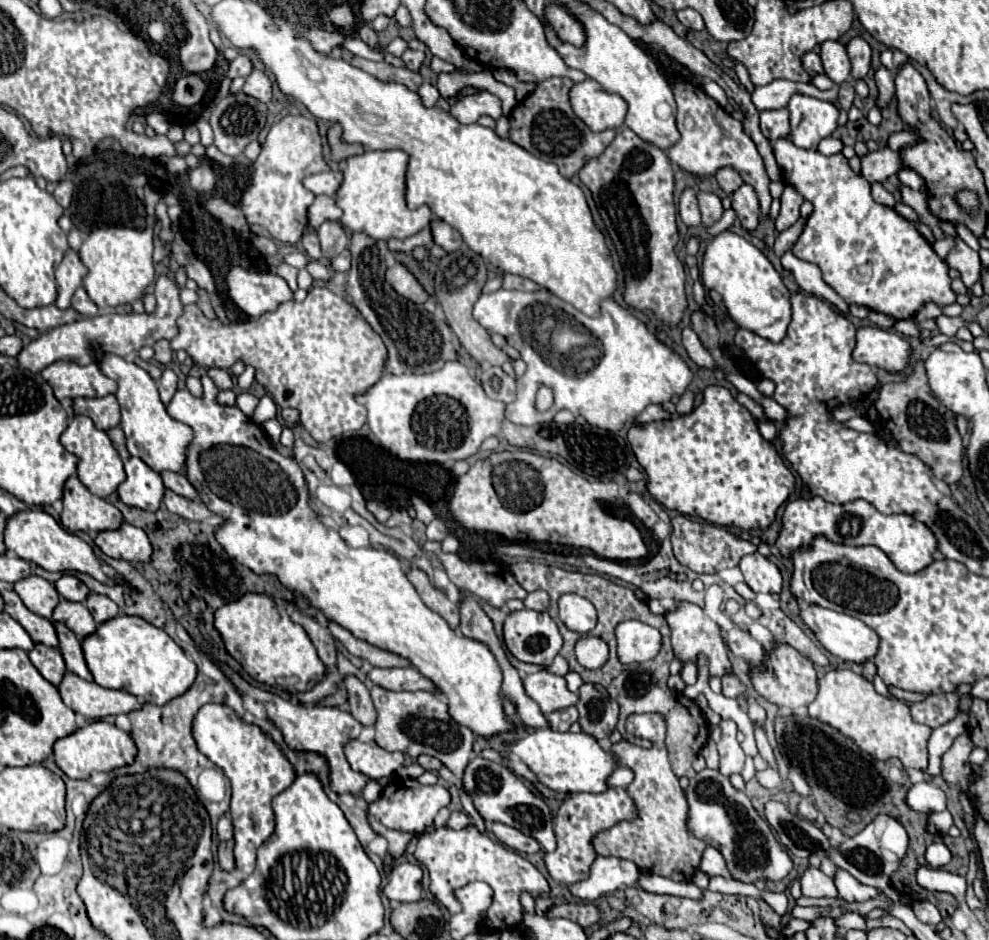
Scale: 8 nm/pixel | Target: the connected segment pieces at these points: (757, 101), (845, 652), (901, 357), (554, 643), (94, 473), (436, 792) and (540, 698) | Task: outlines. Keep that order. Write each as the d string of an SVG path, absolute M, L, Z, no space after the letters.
M774 80L766 86L754 88L754 92L750 96L758 110L772 110L772 108L776 110L776 108L784 108L792 94L804 94L804 96L814 96L814 98L832 102L838 98L838 88L822 92L812 82L800 84L800 82L792 82L792 80Z
M798 604L800 608L800 618L802 622L816 634L816 638L820 640L820 644L836 658L846 660L846 662L856 662L862 664L864 660L872 658L878 650L878 634L874 634L872 628L868 628L864 622L860 622L854 616L848 614L840 614L828 608L822 608L818 604Z
M860 326L856 328L856 346L852 350L852 358L856 362L898 372L908 366L910 346L894 332L874 326Z
M518 610L504 622L504 642L522 662L550 666L562 648L562 636L548 612Z
M74 416L74 420L68 424L66 432L62 434L60 442L68 452L72 452L72 454L76 454L80 458L80 462L78 462L78 478L92 494L96 494L100 498L106 498L112 492L116 492L116 488L126 480L122 460L118 456L116 448L112 446L108 434L104 430L98 430L88 416Z
M396 778L396 780L388 782L388 786L382 790L382 794L376 802L368 804L368 818L386 826L376 832L388 840L388 854L392 854L392 858L398 860L404 854L406 844L414 836L418 836L426 828L430 828L438 810L448 804L450 804L450 792L444 786L440 786L440 784L422 786L414 778Z
M546 670L528 674L522 680L522 684L524 684L526 694L540 706L544 716L578 702L578 694L574 694L566 688L566 680L562 676L546 672Z

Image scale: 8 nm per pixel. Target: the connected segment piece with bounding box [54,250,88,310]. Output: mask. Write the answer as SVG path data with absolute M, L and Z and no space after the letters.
M68 250L64 254L64 260L60 262L60 266L56 268L56 284L58 284L58 298L56 298L56 306L60 310L70 308L70 300L76 292L76 288L82 284L82 278L88 274L88 268L82 264L78 252Z

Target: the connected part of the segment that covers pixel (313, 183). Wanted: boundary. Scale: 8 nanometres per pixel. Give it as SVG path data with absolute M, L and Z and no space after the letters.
M328 170L320 174L312 174L302 180L302 184L312 192L312 194L326 194L334 196L334 190L338 190L338 182L342 182L342 172L340 170Z

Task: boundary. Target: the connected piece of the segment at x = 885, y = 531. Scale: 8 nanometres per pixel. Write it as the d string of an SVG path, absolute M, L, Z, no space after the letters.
M812 496L808 500L798 498L786 504L782 516L782 530L778 540L774 542L774 548L778 550L780 556L792 558L796 550L810 548L812 540L818 534L822 534L830 542L846 546L878 546L892 560L892 564L904 574L914 574L926 568L932 562L932 554L936 552L938 546L934 534L930 534L930 530L926 530L922 522L910 518L908 514L884 516L866 500L854 500L848 504L830 504L820 496Z

